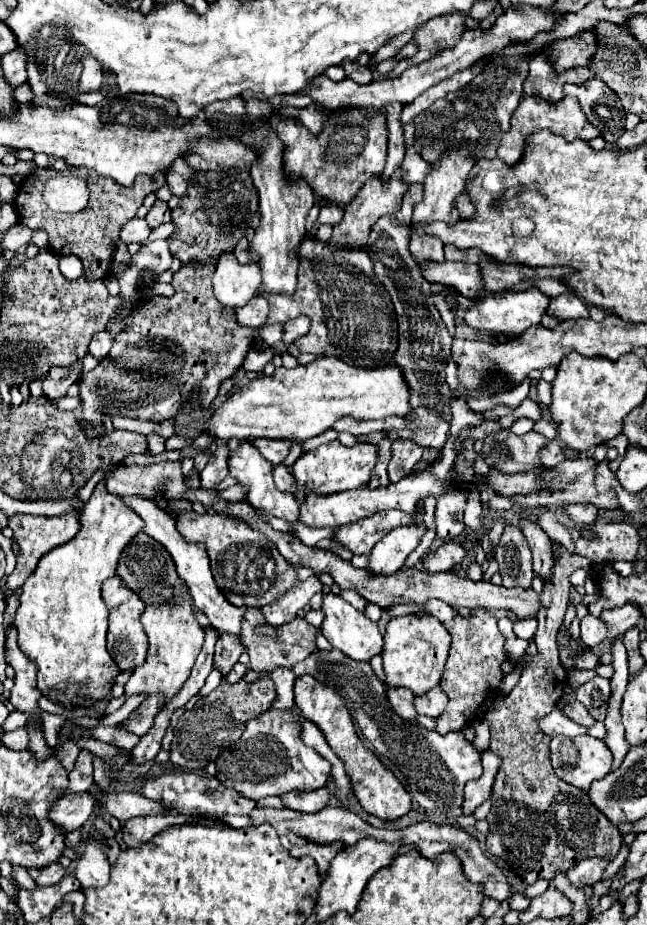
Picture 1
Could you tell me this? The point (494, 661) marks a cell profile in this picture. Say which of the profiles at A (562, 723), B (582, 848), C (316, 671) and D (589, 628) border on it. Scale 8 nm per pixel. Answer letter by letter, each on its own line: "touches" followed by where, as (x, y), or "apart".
A: apart
B: touches (491, 706)
C: touches (447, 733)
D: apart

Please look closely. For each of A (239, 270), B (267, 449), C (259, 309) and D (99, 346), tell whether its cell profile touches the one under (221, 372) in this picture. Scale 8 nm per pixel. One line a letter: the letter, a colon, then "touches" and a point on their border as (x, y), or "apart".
A: touches (214, 293)
B: apart
C: touches (241, 324)
D: touches (109, 350)

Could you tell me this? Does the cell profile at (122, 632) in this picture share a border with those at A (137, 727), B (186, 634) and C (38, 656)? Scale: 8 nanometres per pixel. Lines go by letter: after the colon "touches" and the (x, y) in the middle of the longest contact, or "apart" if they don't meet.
A: apart
B: touches (146, 636)
C: touches (107, 624)

